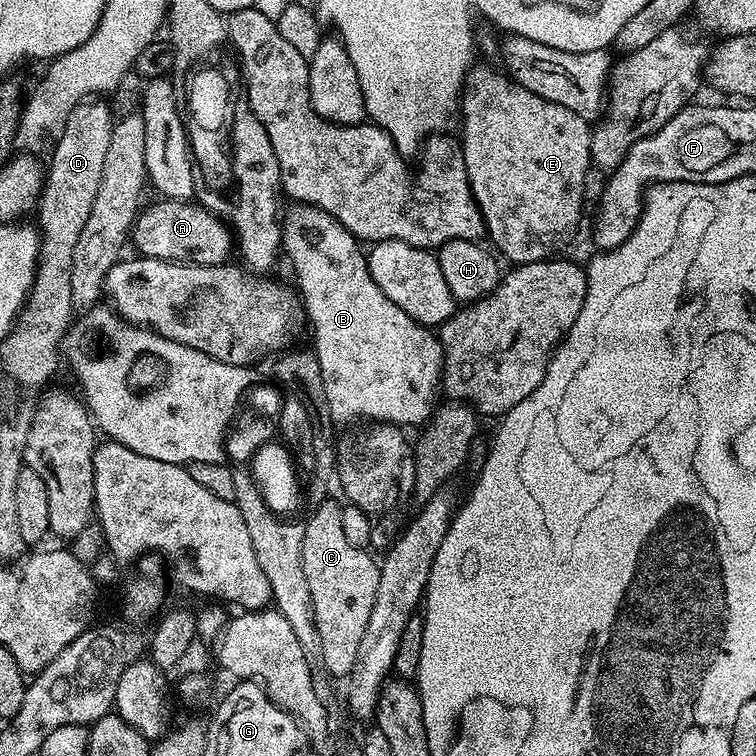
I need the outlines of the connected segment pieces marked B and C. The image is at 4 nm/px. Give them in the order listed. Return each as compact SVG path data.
M296 202L291 207L293 208L289 212L287 209L286 215L282 220L284 230L282 252L286 260L288 256L289 262L292 263L292 272L296 275L297 285L295 284L295 287L298 289L298 296L302 301L302 312L304 308L309 322L312 323L312 336L316 339L314 351L318 358L318 366L322 366L322 382L326 386L327 415L340 426L350 423L351 420L360 420L363 416L368 420L372 420L368 422L383 422L388 426L405 426L404 424L427 425L434 416L434 409L438 404L438 401L436 401L436 391L438 393L441 391L444 374L444 347L440 345L439 335L431 327L422 325L414 318L410 318L410 314L406 314L406 310L394 306L394 302L390 302L390 298L386 298L386 294L382 294L382 290L378 290L378 284L370 278L368 257L363 251L360 253L361 245L358 243L356 237L348 233L346 226L342 226L333 216L326 214L312 204L300 204Z
M327 498L320 505L311 509L312 517L303 521L304 537L302 538L302 570L306 570L306 583L310 585L310 602L314 606L314 626L318 626L318 638L320 639L319 663L324 663L324 668L332 676L347 678L352 675L354 666L358 662L358 646L362 646L362 634L366 634L366 626L370 623L370 612L374 610L374 602L378 594L378 578L380 577L380 564L371 556L371 551L352 545L346 539L346 533L342 531L342 504L339 499Z

